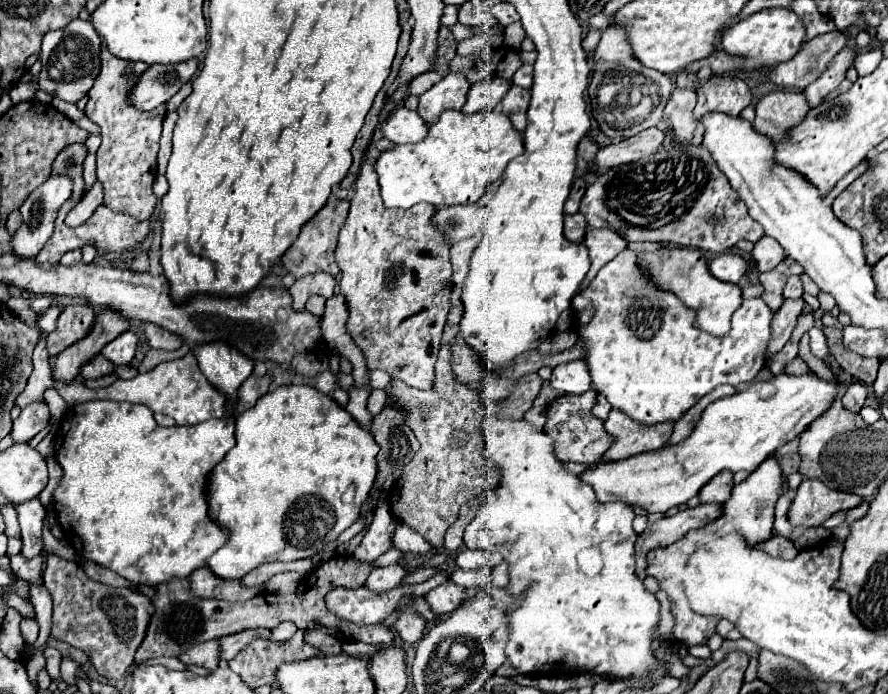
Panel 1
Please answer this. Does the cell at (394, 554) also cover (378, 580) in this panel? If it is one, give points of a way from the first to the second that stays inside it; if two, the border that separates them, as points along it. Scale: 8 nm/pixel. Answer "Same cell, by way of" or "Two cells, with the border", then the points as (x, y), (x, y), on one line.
Two cells, with the border (374, 566), (378, 569), (381, 567), (393, 566), (405, 562)

